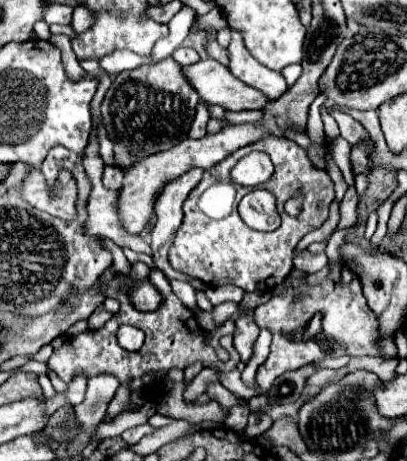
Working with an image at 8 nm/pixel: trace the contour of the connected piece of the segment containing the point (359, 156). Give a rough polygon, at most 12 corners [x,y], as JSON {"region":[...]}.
{"region":[[366,139],[350,153],[354,173],[362,173],[368,161]]}

